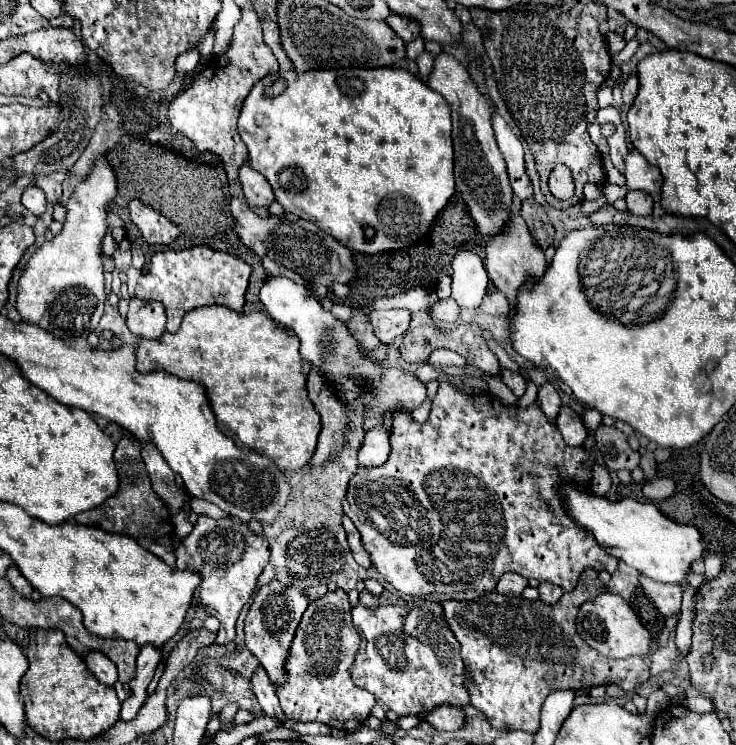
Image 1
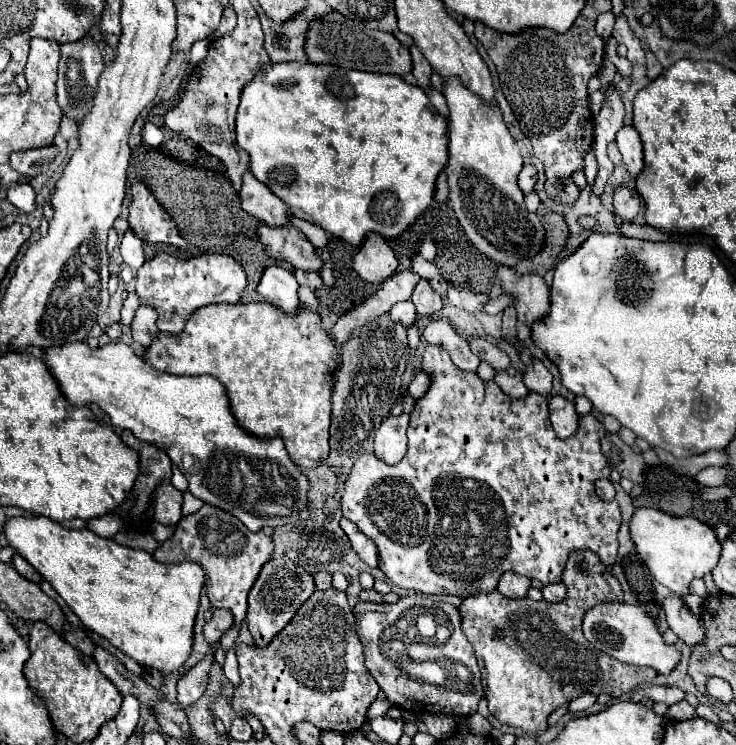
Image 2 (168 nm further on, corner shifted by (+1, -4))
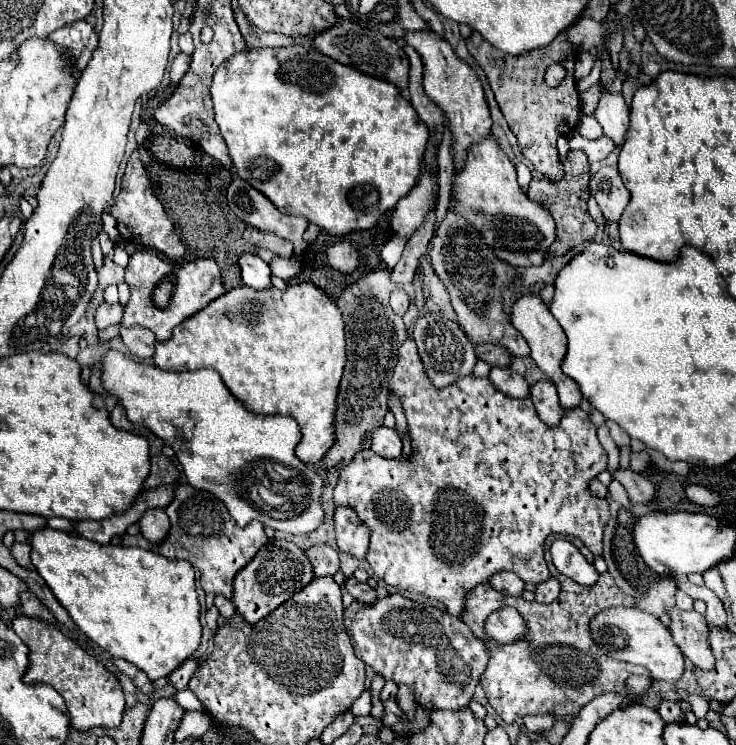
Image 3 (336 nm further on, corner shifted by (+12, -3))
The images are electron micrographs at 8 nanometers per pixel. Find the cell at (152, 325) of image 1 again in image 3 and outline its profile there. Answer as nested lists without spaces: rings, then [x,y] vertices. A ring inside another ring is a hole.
[[[120,327],[120,337],[132,355],[136,355],[136,357],[152,357],[154,355],[156,339],[154,339],[152,331],[144,329],[144,327],[130,327],[130,329]]]

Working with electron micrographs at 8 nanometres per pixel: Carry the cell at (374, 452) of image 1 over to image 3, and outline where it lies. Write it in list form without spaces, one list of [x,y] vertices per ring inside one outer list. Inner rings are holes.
[[[378,427],[372,437],[374,437],[372,449],[374,449],[378,455],[388,457],[388,459],[396,459],[396,457],[402,455],[402,439],[400,439],[400,435],[398,435],[394,429]]]

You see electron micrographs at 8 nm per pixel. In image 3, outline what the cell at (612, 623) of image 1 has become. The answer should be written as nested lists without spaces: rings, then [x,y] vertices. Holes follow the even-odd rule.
[[[612,607],[598,613],[590,623],[590,633],[600,649],[616,659],[646,667],[654,679],[676,683],[684,673],[684,655],[672,641],[668,627],[652,613],[640,611],[636,607]]]

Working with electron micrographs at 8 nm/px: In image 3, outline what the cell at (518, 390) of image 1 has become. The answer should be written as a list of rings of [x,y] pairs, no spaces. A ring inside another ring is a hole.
[[[492,367],[490,381],[508,397],[516,397],[516,399],[528,397],[528,391],[530,391],[528,381],[508,367]]]

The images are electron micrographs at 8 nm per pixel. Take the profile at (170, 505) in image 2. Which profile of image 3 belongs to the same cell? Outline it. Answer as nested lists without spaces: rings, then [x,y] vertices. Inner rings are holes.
[[[148,509],[138,521],[138,525],[140,525],[140,533],[144,535],[144,539],[148,539],[154,547],[158,547],[160,541],[170,531],[170,521],[164,509]]]

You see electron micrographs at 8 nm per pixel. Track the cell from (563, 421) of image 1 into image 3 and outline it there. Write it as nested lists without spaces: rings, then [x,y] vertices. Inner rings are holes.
[[[538,381],[530,387],[530,399],[538,411],[538,417],[548,425],[554,427],[562,419],[562,405],[558,403],[556,387],[550,381]]]

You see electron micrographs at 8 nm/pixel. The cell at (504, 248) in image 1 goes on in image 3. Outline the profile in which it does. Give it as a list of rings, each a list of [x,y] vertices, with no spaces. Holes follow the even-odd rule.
[[[526,295],[522,299],[518,299],[512,307],[512,323],[514,327],[522,333],[522,337],[526,339],[528,347],[530,347],[530,357],[536,361],[536,365],[554,381],[556,389],[558,389],[558,397],[560,397],[560,405],[564,409],[572,409],[580,403],[582,395],[580,395],[580,389],[576,387],[576,381],[570,379],[568,375],[562,373],[560,365],[564,361],[564,355],[566,355],[566,337],[564,337],[564,331],[562,327],[558,325],[558,321],[554,319],[554,315],[548,311],[548,305],[542,303],[540,297],[536,295]]]

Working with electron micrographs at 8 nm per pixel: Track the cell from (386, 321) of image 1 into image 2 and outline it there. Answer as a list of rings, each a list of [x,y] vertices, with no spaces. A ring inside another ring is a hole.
[[[411,300],[407,302],[399,302],[399,304],[393,304],[391,310],[389,310],[389,316],[395,324],[403,324],[405,328],[413,326],[413,322],[417,320],[417,312],[415,312],[415,304]]]

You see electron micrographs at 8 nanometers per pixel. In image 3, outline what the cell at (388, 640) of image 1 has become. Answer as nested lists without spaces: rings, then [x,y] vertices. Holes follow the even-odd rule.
[[[390,593],[384,599],[376,599],[374,603],[354,603],[344,611],[344,625],[352,639],[356,655],[370,665],[376,673],[380,673],[386,681],[408,683],[414,687],[414,695],[420,707],[424,709],[452,709],[458,711],[468,705],[474,695],[474,687],[480,681],[482,671],[488,665],[488,649],[482,639],[478,639],[470,627],[446,611],[430,605],[418,603],[402,597],[400,593]]]

